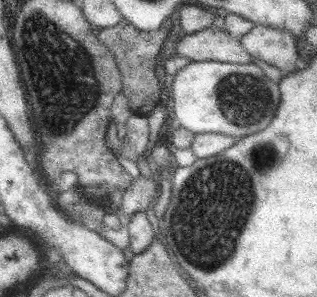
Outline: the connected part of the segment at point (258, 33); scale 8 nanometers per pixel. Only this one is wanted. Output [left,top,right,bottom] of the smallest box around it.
[238,24,298,75]

